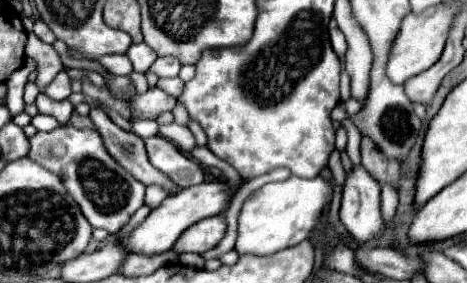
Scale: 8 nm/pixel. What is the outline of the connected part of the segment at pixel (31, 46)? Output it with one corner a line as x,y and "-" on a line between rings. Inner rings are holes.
33,33
28,34
25,48
27,48
27,58
35,60
35,72
37,72
35,84
41,92
45,92
53,76
64,70
61,58
53,45
42,42

